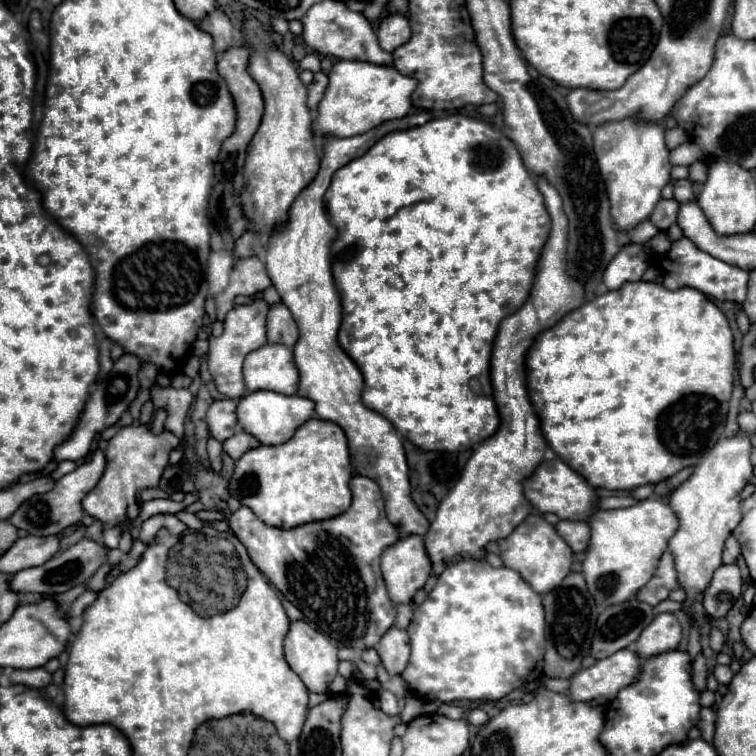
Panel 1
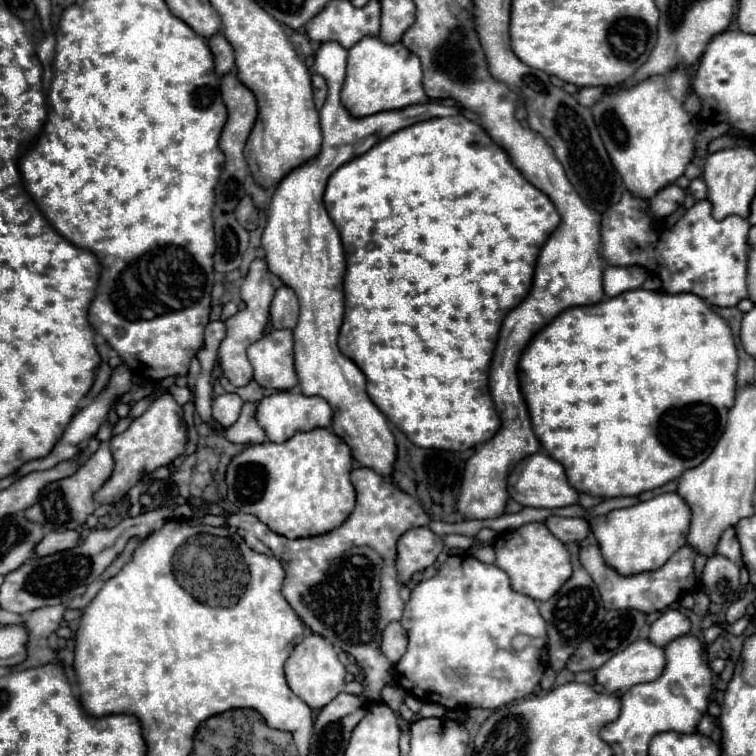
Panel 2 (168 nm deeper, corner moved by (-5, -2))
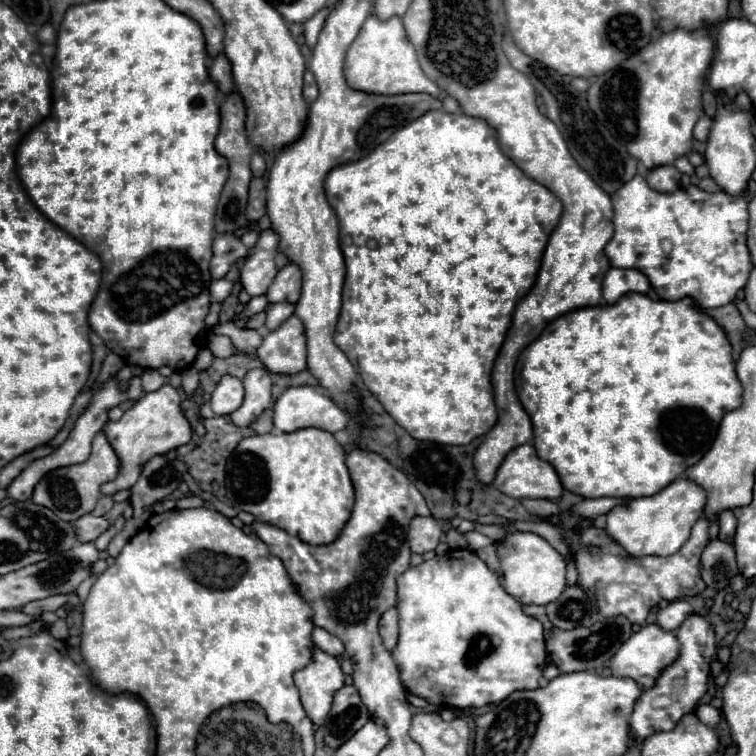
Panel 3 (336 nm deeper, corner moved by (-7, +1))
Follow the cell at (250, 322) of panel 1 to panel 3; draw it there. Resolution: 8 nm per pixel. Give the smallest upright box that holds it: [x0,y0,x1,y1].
[240,229,278,297]

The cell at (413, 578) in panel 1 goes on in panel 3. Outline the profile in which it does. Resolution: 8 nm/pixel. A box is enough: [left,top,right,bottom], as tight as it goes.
[410,517,442,555]

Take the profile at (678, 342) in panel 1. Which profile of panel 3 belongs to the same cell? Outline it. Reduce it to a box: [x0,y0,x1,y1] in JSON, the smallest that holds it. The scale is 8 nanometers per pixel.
[516,293,742,497]

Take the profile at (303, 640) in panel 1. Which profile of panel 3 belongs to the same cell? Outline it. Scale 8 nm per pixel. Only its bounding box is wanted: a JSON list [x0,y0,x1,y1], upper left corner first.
[294,647,344,727]

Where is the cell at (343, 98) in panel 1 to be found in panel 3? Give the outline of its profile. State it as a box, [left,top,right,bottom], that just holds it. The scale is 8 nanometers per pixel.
[344,15,440,97]

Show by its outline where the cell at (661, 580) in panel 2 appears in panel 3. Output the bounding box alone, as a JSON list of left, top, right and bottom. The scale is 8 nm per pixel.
[560,517,708,625]

